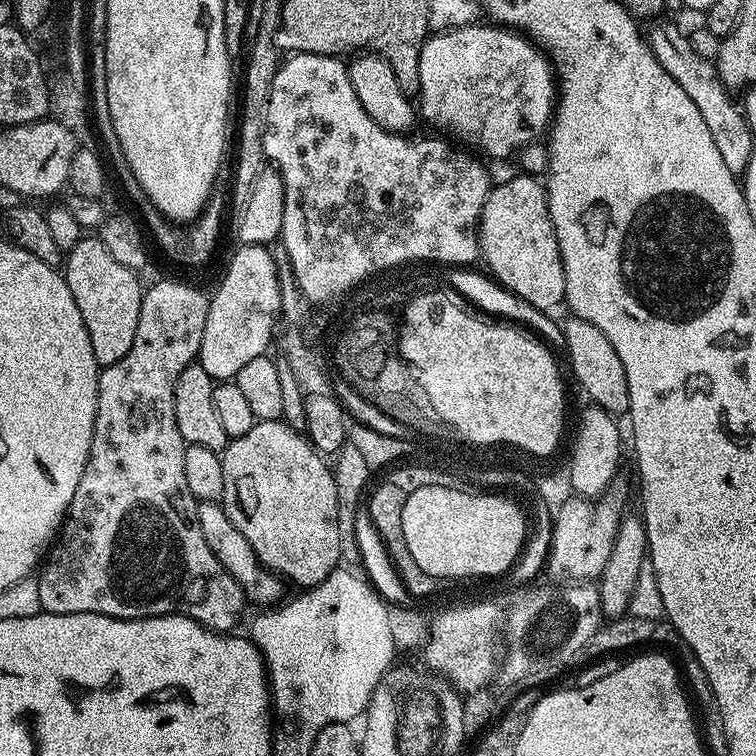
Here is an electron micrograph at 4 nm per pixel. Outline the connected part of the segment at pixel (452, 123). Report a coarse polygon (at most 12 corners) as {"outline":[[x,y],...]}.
{"outline":[[492,22],[431,35],[423,120],[488,158],[551,125],[558,77]]}

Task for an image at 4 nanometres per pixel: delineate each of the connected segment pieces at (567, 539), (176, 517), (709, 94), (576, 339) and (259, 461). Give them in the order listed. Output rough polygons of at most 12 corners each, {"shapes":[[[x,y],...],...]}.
{"shapes":[[[612,494],[574,495],[552,534],[553,581],[595,581],[621,515]],[[147,289],[38,572],[54,614],[228,634],[174,418],[209,293]],[[676,24],[646,39],[698,106],[730,174],[743,177],[754,134],[715,63]],[[563,321],[563,351],[589,401],[627,413],[618,350],[598,326]],[[283,419],[229,439],[222,507],[300,590],[341,563],[329,461]]]}

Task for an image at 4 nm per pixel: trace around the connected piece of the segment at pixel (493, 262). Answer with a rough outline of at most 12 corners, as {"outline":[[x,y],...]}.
{"outline":[[495,185],[478,231],[499,283],[546,313],[566,274],[545,185]]}

